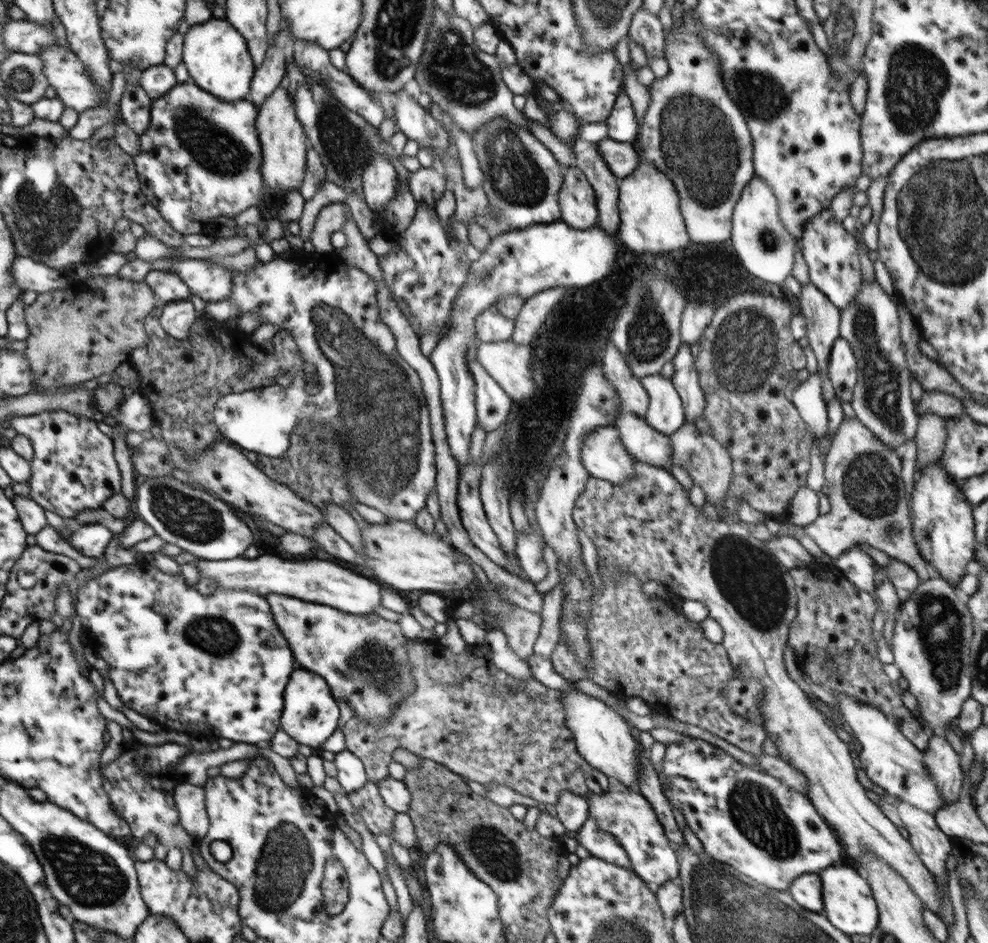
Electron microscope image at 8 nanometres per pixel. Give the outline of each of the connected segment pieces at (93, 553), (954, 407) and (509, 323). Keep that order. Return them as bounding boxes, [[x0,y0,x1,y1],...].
[[69,524,112,558],[916,390,966,418],[475,306,515,343]]

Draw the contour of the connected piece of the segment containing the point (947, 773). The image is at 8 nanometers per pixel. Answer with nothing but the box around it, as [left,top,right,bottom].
[923,734,964,804]

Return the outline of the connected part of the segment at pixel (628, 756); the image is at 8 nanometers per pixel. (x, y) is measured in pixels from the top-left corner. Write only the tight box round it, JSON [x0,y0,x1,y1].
[562,691,639,793]

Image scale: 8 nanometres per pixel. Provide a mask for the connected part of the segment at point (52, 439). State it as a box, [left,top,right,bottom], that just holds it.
[9,410,121,519]

